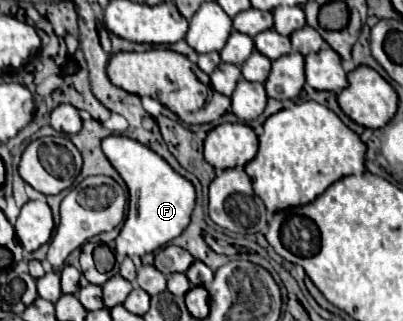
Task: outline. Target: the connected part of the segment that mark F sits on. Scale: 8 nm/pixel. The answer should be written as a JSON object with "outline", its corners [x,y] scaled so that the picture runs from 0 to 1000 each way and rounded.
{"outline":[[[268,421],[253,433],[253,470],[278,520],[298,539],[323,601],[318,670],[288,738],[288,788],[298,801],[352,801],[437,745],[471,695],[471,670],[486,639],[481,576],[437,539],[412,495],[337,433],[308,421]]]}

